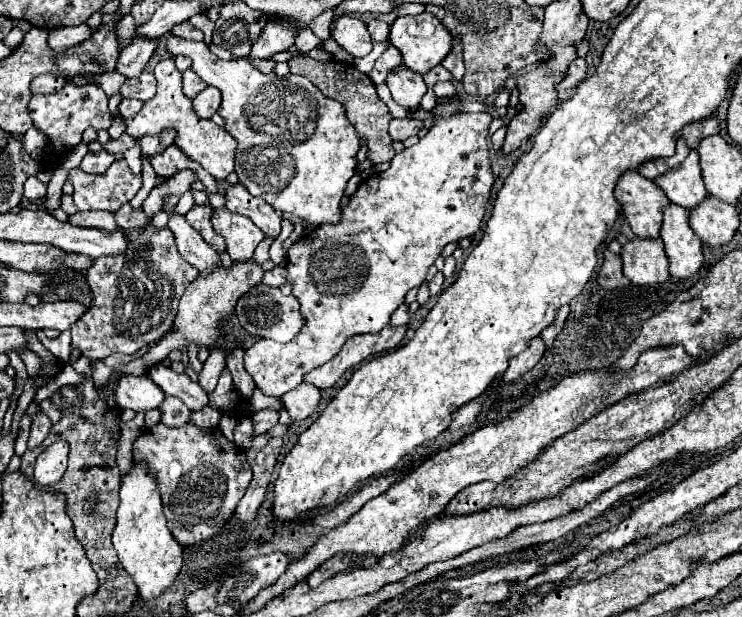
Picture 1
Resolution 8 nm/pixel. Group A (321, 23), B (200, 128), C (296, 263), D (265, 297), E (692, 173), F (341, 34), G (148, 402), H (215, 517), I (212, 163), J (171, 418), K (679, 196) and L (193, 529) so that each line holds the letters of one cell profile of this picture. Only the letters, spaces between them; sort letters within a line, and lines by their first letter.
A
B I
C
D
E K
F
G
H L
J

